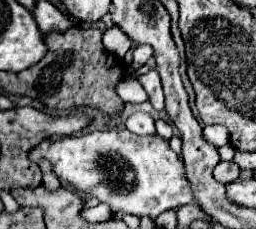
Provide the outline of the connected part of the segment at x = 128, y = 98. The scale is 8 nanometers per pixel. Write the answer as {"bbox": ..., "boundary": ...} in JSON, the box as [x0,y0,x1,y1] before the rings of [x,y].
{"bbox":[116,77,148,103],"boundary":[[[132,77],[122,79],[116,86],[116,92],[125,103],[142,103],[148,100],[144,88]]]}

